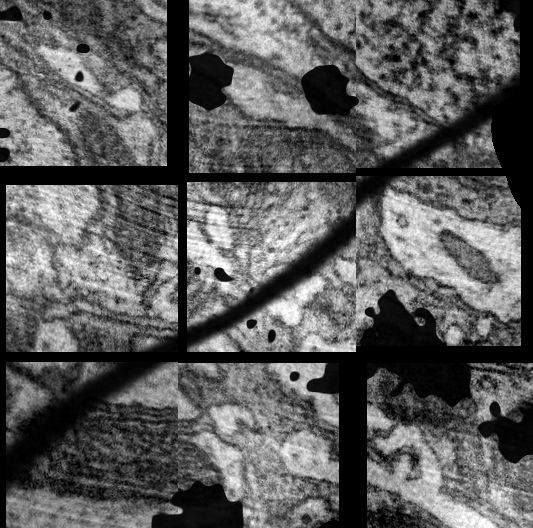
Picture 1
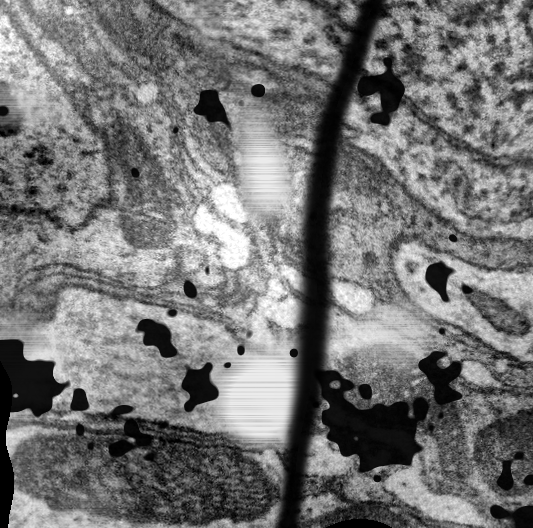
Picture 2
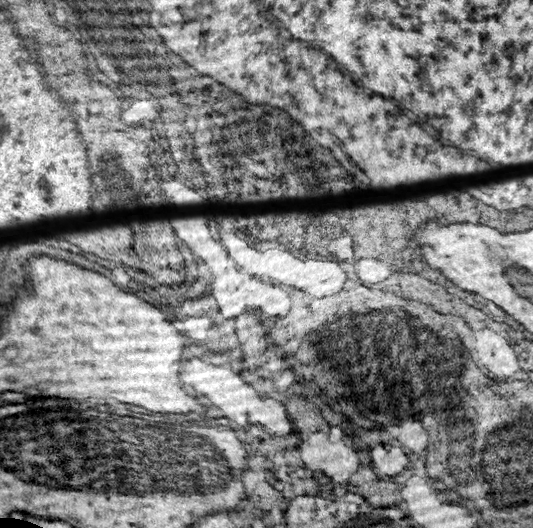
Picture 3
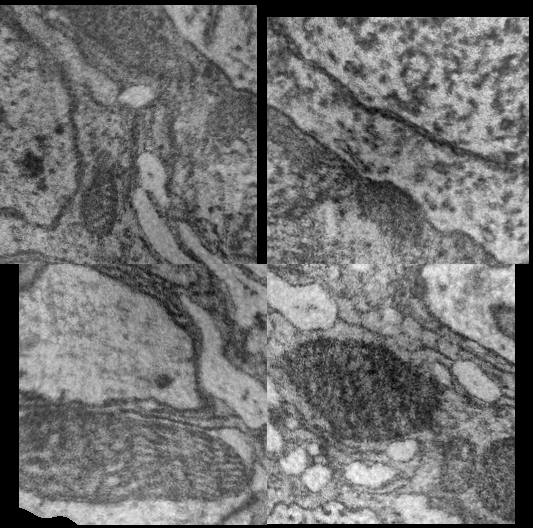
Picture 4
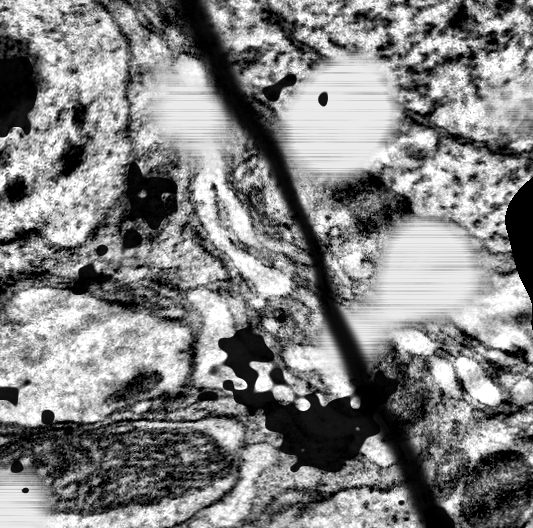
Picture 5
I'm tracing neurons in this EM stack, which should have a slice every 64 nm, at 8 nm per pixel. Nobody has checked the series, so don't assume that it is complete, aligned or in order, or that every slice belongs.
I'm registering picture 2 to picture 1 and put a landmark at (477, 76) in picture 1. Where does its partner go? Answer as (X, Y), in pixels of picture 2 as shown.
(473, 69)

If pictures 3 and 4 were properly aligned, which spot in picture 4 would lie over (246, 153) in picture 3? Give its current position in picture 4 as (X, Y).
(226, 129)

